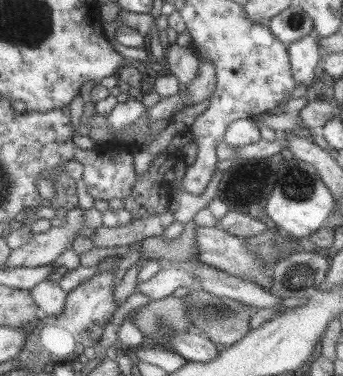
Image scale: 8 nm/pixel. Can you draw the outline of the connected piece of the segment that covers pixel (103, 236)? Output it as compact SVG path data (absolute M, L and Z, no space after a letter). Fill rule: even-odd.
M168 209L162 214L131 219L124 226L114 228L99 226L94 228L95 234L89 239L93 242L94 247L92 249L132 245L148 237L161 237L164 229L174 221L172 211Z

